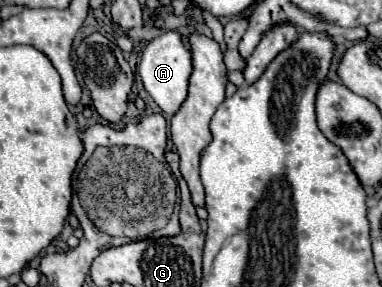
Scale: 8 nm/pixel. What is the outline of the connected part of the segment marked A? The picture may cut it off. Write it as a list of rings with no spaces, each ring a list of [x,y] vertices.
[[[168,30],[168,32],[162,32],[160,36],[156,36],[154,40],[150,40],[148,46],[144,48],[144,52],[140,54],[138,74],[142,78],[146,92],[162,108],[162,112],[174,116],[180,110],[180,104],[184,104],[184,100],[188,96],[188,80],[192,74],[192,52],[190,52],[184,36],[176,30]]]

